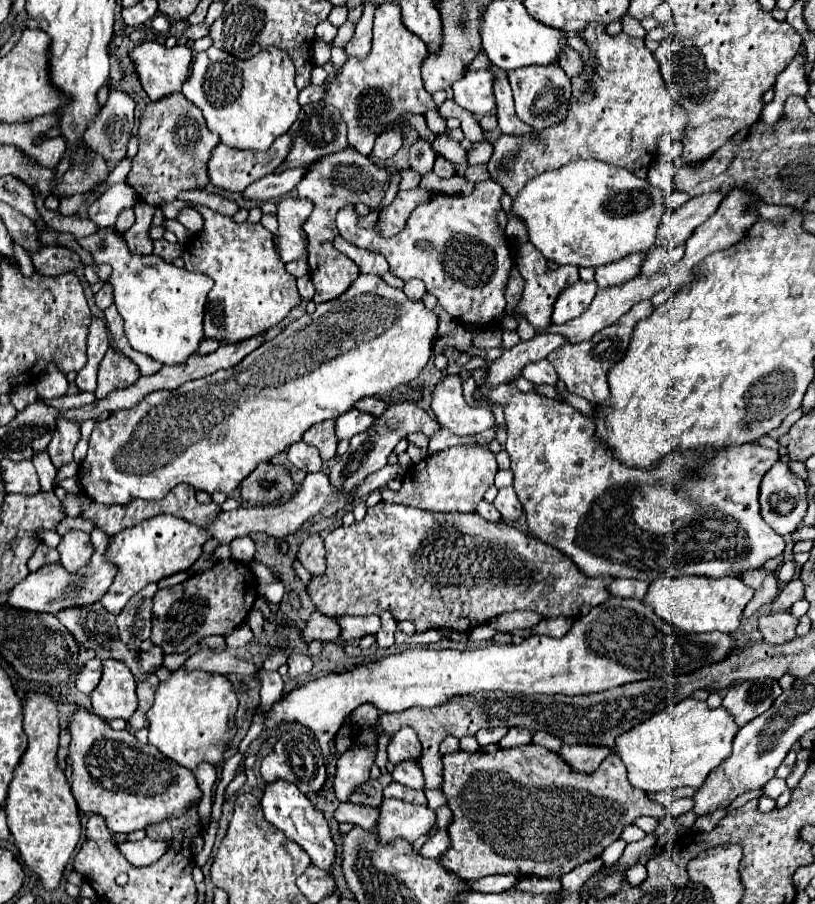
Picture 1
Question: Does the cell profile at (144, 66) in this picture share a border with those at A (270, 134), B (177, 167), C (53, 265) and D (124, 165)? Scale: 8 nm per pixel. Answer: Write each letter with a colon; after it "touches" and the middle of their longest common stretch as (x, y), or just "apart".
A: touches (190, 74)
B: touches (165, 97)
C: apart
D: apart

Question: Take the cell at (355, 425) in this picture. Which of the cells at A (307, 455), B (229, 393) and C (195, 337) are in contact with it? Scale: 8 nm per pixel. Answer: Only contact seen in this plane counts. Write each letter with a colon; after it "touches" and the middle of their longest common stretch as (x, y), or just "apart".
A: apart
B: touches (345, 411)
C: apart

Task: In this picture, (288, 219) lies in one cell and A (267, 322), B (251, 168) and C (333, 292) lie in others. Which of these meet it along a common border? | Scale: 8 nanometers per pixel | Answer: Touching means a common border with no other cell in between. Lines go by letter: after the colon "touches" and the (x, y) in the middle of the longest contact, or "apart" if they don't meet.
A: touches (276, 250)
B: apart
C: touches (304, 221)

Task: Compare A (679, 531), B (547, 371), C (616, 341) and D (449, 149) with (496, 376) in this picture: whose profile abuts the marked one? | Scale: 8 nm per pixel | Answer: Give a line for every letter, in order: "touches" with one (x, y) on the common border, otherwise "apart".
A: touches (497, 386)
B: touches (530, 363)
C: touches (554, 349)
D: apart

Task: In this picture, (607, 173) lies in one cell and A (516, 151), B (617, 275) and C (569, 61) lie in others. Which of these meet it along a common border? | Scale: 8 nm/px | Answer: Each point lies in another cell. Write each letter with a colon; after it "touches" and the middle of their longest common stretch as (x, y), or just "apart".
A: touches (581, 159)
B: touches (620, 257)
C: apart

